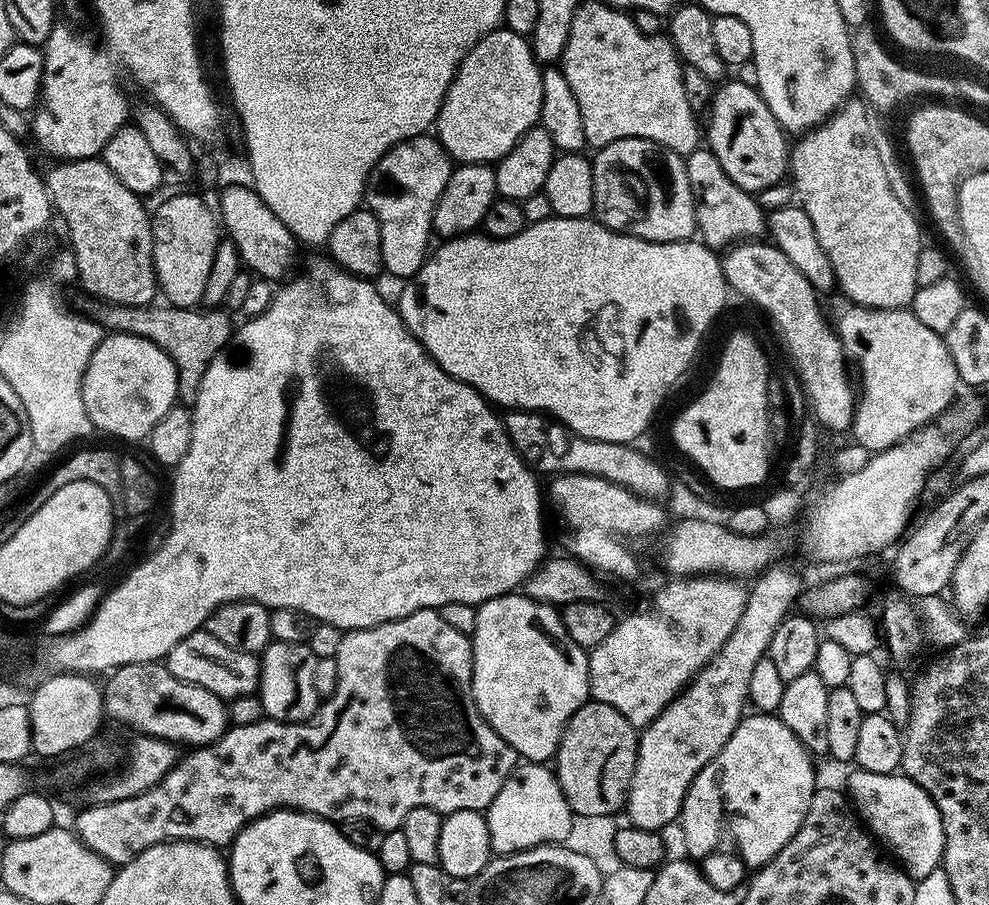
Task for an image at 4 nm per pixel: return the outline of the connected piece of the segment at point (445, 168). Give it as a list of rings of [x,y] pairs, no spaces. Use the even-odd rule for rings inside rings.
[[[425,134],[415,136],[409,140],[403,140],[395,144],[374,166],[374,170],[368,175],[366,189],[366,207],[378,218],[378,226],[382,230],[382,262],[383,271],[392,276],[412,277],[424,261],[430,255],[428,239],[433,239],[432,215],[438,198],[442,198],[442,190],[446,190],[446,182],[450,178],[454,167],[454,161],[448,155],[435,135]]]

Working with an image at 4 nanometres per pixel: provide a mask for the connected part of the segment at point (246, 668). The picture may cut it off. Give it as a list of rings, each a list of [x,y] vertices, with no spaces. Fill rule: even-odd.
[[[206,630],[182,638],[182,642],[178,642],[178,646],[168,652],[166,663],[174,678],[202,686],[202,690],[210,690],[210,694],[225,702],[251,696],[260,687],[259,655],[255,652],[234,650],[234,646],[218,642],[218,638],[214,638],[214,634]]]

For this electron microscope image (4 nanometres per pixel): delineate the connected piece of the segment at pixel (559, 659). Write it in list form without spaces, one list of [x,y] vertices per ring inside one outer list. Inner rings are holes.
[[[509,594],[498,598],[490,598],[477,607],[476,613],[478,614],[478,622],[474,626],[470,637],[472,641],[472,697],[482,714],[482,718],[486,718],[488,725],[516,751],[517,757],[528,762],[551,761],[556,755],[564,728],[568,725],[568,719],[582,705],[588,703],[590,699],[590,685],[588,682],[589,653],[582,646],[578,646],[578,642],[574,642],[574,638],[570,638],[570,634],[566,634],[566,626],[562,622],[559,611],[553,605],[543,604],[529,596]]]

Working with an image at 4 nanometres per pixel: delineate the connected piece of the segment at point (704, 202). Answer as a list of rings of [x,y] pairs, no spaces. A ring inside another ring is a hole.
[[[707,146],[694,149],[686,157],[684,165],[696,203],[696,226],[702,243],[713,250],[727,250],[733,244],[752,242],[765,235],[766,212],[757,197],[726,178],[722,166],[718,166],[718,158],[714,158]]]

